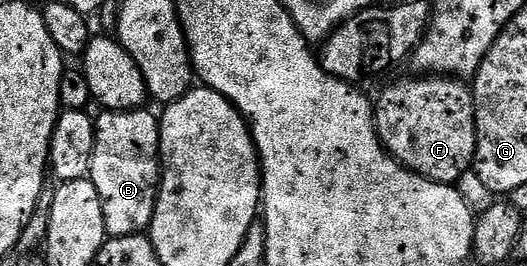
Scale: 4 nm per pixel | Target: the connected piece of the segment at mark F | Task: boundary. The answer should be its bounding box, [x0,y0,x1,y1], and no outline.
[374,76,475,185]

